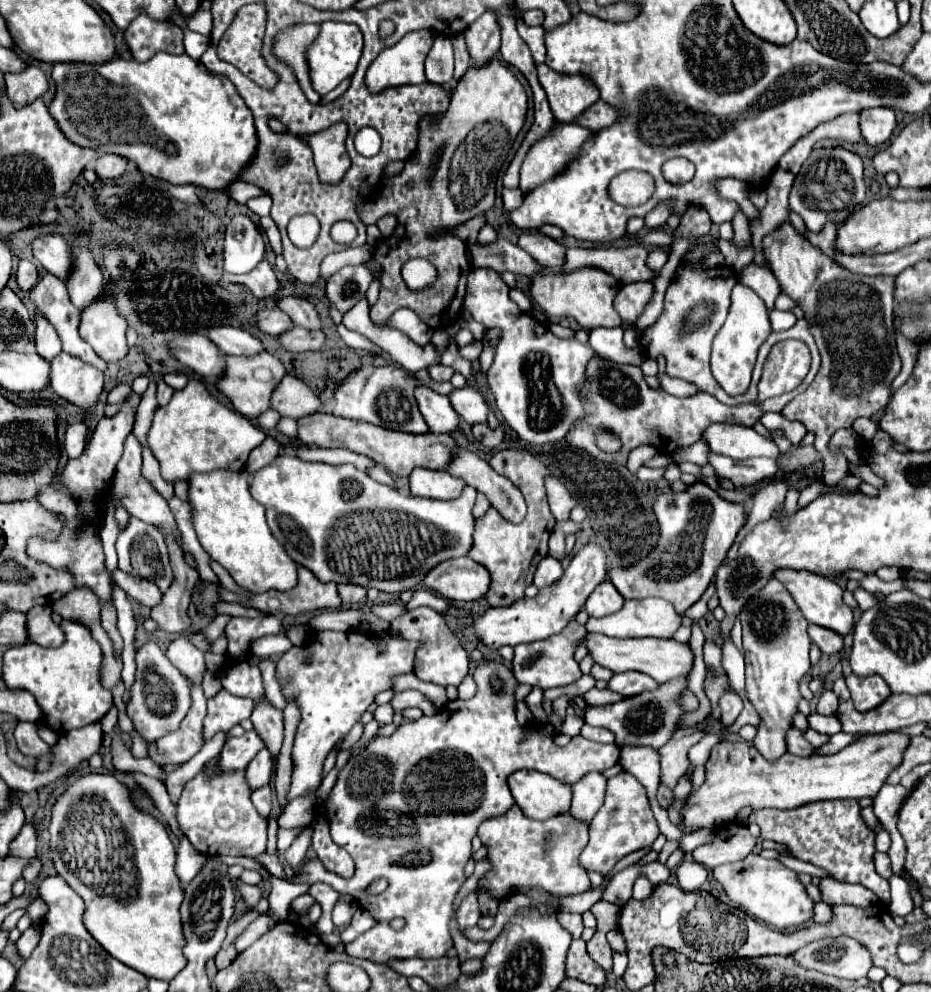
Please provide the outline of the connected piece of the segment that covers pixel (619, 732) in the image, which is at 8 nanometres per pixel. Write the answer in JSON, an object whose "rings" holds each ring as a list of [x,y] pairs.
{"rings":[[[675,678],[675,680],[659,684],[657,690],[645,690],[637,696],[623,698],[615,704],[591,706],[585,710],[585,722],[591,726],[601,726],[601,728],[611,730],[615,734],[615,744],[619,748],[627,744],[661,748],[671,740],[671,736],[681,726],[681,716],[685,714],[685,710],[677,704],[677,698],[685,688],[687,688],[687,680]]]}

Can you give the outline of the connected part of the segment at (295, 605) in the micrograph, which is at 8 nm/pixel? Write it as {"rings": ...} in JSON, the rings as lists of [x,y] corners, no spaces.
{"rings":[[[303,566],[299,568],[299,584],[289,590],[289,592],[265,592],[265,594],[257,594],[257,596],[240,596],[229,590],[225,590],[225,586],[221,588],[221,600],[227,603],[239,603],[247,608],[255,608],[267,614],[283,614],[283,616],[297,616],[303,612],[311,612],[311,610],[327,610],[327,608],[341,608],[341,596],[337,592],[337,586],[333,582],[323,584],[315,578],[313,572],[305,570]]]}

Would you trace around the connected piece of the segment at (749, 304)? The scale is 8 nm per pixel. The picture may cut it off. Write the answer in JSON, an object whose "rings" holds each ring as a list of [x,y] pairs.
{"rings":[[[737,284],[731,294],[729,316],[713,340],[713,352],[711,352],[711,372],[727,394],[737,396],[749,388],[751,372],[757,360],[757,350],[769,334],[771,334],[771,322],[767,316],[765,302],[751,288]]]}

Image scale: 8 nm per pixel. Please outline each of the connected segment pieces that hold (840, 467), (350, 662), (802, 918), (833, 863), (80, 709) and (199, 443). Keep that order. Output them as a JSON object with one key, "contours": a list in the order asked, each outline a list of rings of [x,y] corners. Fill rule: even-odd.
{"contours":[[[[791,222],[763,238],[763,256],[779,280],[781,292],[791,296],[811,326],[811,334],[821,354],[821,368],[811,386],[793,398],[781,412],[789,420],[799,420],[815,434],[813,446],[821,452],[823,481],[835,485],[848,473],[844,455],[829,450],[829,440],[839,428],[851,428],[859,416],[871,418],[883,410],[891,396],[891,382],[901,370],[895,346],[893,308],[895,276],[861,276],[843,270],[833,258],[821,254],[805,240]]],[[[319,632],[313,636],[307,648],[291,648],[277,662],[277,678],[287,696],[293,696],[301,708],[301,722],[297,726],[293,742],[293,768],[291,784],[285,796],[283,808],[299,798],[313,794],[321,784],[323,760],[331,748],[359,722],[375,694],[391,688],[395,674],[409,674],[413,670],[413,654],[417,642],[405,642],[387,634],[385,638],[373,638],[369,634],[349,632]],[[379,644],[385,644],[385,652],[379,652]],[[305,658],[309,664],[305,664]]],[[[749,854],[741,862],[713,868],[713,878],[723,886],[733,906],[777,930],[801,928],[813,918],[815,902],[807,896],[805,886],[797,880],[797,872],[789,870],[779,860],[765,860],[759,854]]],[[[857,800],[837,802],[813,802],[813,806],[799,806],[797,810],[755,810],[747,822],[755,822],[761,828],[763,840],[785,844],[793,858],[823,868],[829,876],[841,882],[861,884],[869,888],[881,902],[889,904],[889,882],[875,872],[875,832],[867,828],[861,818]]],[[[63,620],[67,642],[59,648],[41,648],[39,644],[23,644],[7,648],[3,654],[3,682],[9,690],[29,690],[39,708],[43,710],[43,722],[53,732],[63,734],[87,724],[99,722],[113,706],[113,696],[99,684],[101,646],[91,636],[91,630],[75,620]]],[[[191,378],[183,390],[177,390],[167,406],[155,410],[153,426],[147,434],[147,444],[153,456],[161,464],[161,476],[175,484],[179,480],[189,480],[195,472],[213,470],[245,470],[247,456],[265,440],[265,432],[243,414],[237,414],[217,396],[213,396],[203,380]]]]}

